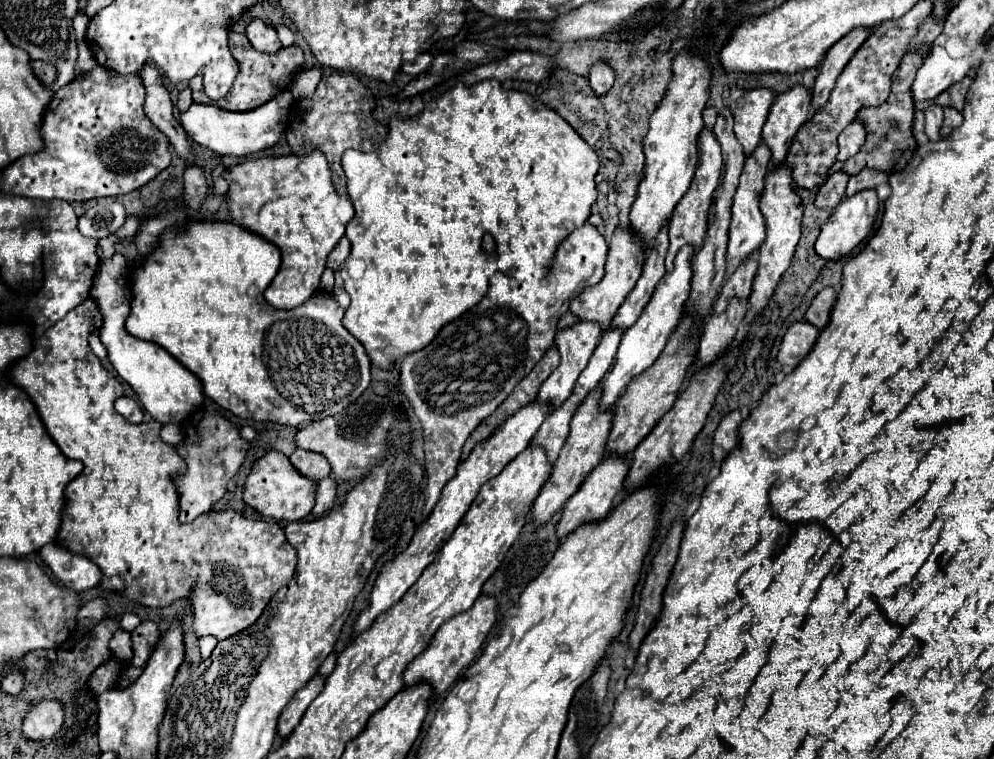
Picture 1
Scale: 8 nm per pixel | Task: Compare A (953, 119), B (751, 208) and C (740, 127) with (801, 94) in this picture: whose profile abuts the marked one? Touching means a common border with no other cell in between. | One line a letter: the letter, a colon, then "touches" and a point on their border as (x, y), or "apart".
A: apart
B: touches (770, 151)
C: touches (766, 117)

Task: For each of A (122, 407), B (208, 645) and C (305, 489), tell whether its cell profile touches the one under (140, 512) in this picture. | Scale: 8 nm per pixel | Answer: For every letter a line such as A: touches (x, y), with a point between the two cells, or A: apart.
A: touches (122, 415)
B: touches (210, 635)
C: touches (271, 520)

